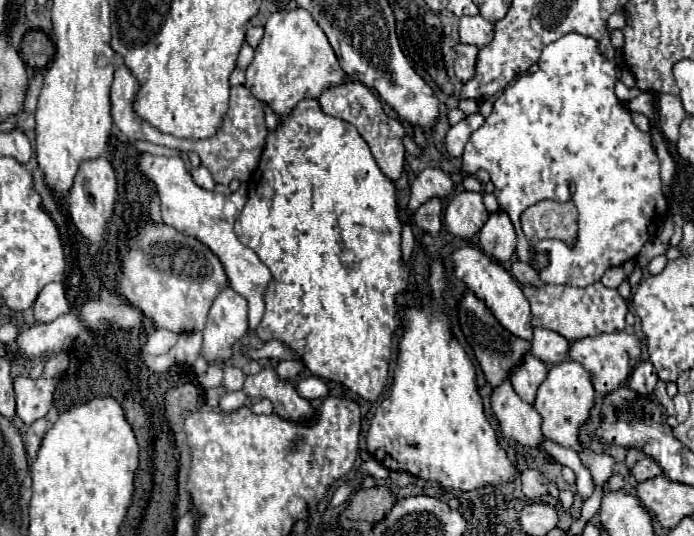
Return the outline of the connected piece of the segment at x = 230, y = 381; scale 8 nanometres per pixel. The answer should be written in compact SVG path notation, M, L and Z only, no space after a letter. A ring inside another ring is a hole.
M234 367L224 369L224 387L226 387L226 393L240 391L242 385L244 385L244 379L246 379L246 375L240 369L234 369Z

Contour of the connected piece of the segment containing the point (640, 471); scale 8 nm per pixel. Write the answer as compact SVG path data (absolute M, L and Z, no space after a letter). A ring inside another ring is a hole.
M642 459L638 461L632 469L630 469L630 475L636 479L636 481L646 481L646 479L652 479L656 475L662 475L660 467L656 467L656 463L652 463L652 459Z

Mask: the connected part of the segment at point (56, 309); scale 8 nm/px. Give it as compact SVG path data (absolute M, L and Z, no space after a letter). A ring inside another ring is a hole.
M50 283L50 285L46 285L46 287L38 293L32 309L34 309L34 319L36 319L38 323L50 323L50 321L54 321L56 317L68 313L70 305L68 305L68 301L66 301L64 287L62 287L60 283Z

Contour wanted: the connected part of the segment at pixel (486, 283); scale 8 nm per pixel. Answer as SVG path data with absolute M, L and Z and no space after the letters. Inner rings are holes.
M466 245L456 249L454 253L450 253L450 263L454 269L454 275L466 283L466 287L480 299L486 303L486 307L492 311L492 315L500 321L500 325L504 329L508 329L512 335L530 341L532 339L532 325L530 325L530 305L528 299L524 297L520 285L512 279L512 275L498 263L494 263L492 259L488 259L488 255L484 255L478 247L474 245Z

